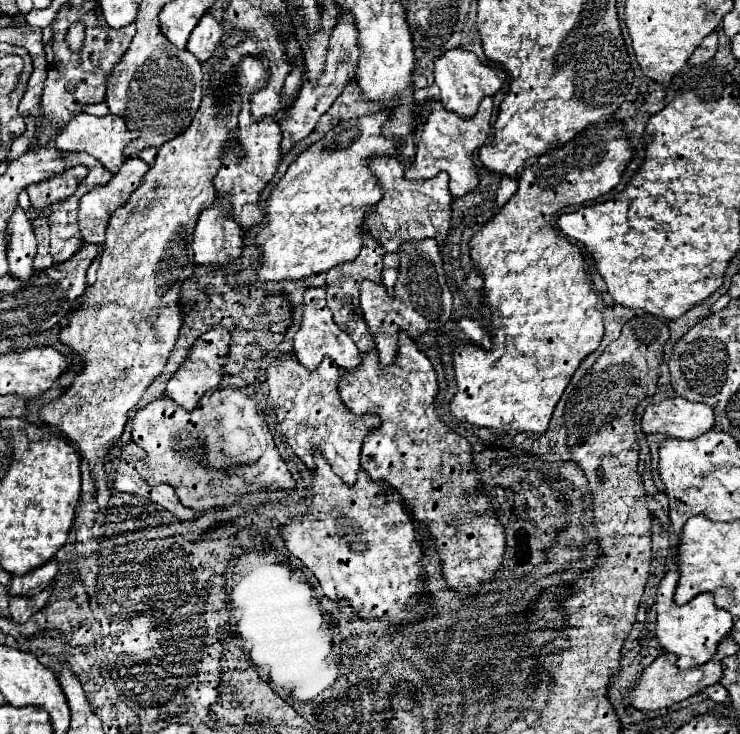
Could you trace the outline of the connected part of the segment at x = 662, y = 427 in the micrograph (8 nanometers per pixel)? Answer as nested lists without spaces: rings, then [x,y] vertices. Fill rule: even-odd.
[[[682,396],[666,398],[660,404],[652,404],[644,410],[640,428],[644,434],[662,432],[672,438],[692,440],[714,426],[714,414],[710,406],[688,402]]]

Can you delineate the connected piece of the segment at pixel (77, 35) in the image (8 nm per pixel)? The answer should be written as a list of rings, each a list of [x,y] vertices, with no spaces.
[[[74,24],[70,26],[68,30],[68,44],[74,52],[78,52],[82,48],[82,38],[84,38],[84,28],[80,24]]]

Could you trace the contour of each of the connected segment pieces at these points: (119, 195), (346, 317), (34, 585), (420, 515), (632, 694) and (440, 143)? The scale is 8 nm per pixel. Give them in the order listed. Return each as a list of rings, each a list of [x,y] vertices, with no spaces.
[[[128,158],[128,160],[122,164],[122,168],[120,168],[116,174],[112,174],[110,182],[106,182],[104,186],[94,186],[86,196],[80,198],[78,226],[80,226],[80,234],[82,234],[82,240],[84,240],[84,242],[102,246],[102,242],[104,242],[104,232],[106,232],[106,222],[108,222],[110,214],[112,214],[118,206],[126,204],[126,200],[130,198],[130,194],[140,186],[140,182],[142,182],[142,178],[144,178],[144,174],[146,174],[148,168],[150,168],[150,166],[148,166],[144,160],[140,160],[140,158]]]
[[[362,232],[362,250],[356,256],[356,260],[344,262],[334,266],[332,270],[328,270],[326,274],[326,300],[328,300],[328,308],[334,314],[334,322],[350,334],[350,338],[354,340],[354,344],[358,346],[360,352],[366,352],[372,348],[372,340],[370,334],[366,330],[366,320],[362,318],[362,310],[360,310],[360,284],[364,278],[370,278],[374,282],[382,282],[382,248],[378,248],[378,242],[368,234]]]
[[[50,560],[44,566],[28,572],[24,576],[12,576],[12,580],[8,584],[10,596],[34,596],[34,594],[38,594],[40,590],[44,590],[50,584],[56,570],[58,570],[56,562]]]
[[[402,330],[398,332],[398,354],[394,364],[380,366],[376,348],[372,348],[370,352],[360,354],[360,364],[354,370],[342,370],[338,380],[340,398],[354,414],[374,412],[382,420],[380,428],[372,430],[364,438],[362,468],[370,474],[370,478],[384,480],[388,486],[396,488],[402,494],[406,506],[412,510],[416,520],[428,528],[432,538],[436,538],[436,546],[444,562],[442,570],[448,588],[454,588],[468,596],[476,592],[478,586],[484,586],[488,580],[492,580],[494,572],[500,568],[504,556],[504,528],[496,520],[494,512],[490,512],[486,492],[482,490],[482,484],[474,474],[470,444],[454,430],[448,430],[448,426],[442,420],[438,420],[434,412],[436,390],[438,382],[430,360],[416,348],[410,336]]]
[[[662,654],[648,668],[644,668],[636,684],[624,692],[624,702],[634,706],[636,710],[658,710],[658,708],[672,706],[674,702],[682,702],[688,696],[694,696],[702,688],[720,682],[720,678],[722,678],[722,666],[718,658],[708,660],[700,668],[692,668],[684,672],[674,666],[674,654]]]
[[[490,96],[482,98],[476,116],[470,116],[470,118],[462,118],[456,112],[446,110],[438,98],[428,98],[428,102],[430,102],[430,114],[428,114],[426,122],[422,122],[422,126],[420,126],[416,156],[414,156],[414,160],[402,158],[404,176],[408,180],[410,178],[432,178],[434,174],[444,170],[450,176],[452,196],[464,196],[478,184],[472,154],[482,144],[486,144],[486,138],[490,132],[490,118],[492,118],[492,98]]]

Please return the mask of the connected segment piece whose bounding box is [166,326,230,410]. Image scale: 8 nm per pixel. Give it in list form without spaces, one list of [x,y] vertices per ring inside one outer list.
[[[222,326],[210,328],[208,332],[204,332],[202,336],[198,336],[194,340],[194,344],[188,348],[186,360],[170,376],[170,380],[166,384],[166,396],[172,398],[184,410],[194,410],[198,406],[198,400],[202,398],[202,394],[206,390],[216,388],[220,384],[222,366],[224,366],[226,354],[228,354],[228,344],[230,344],[230,332],[226,328],[222,328]]]

